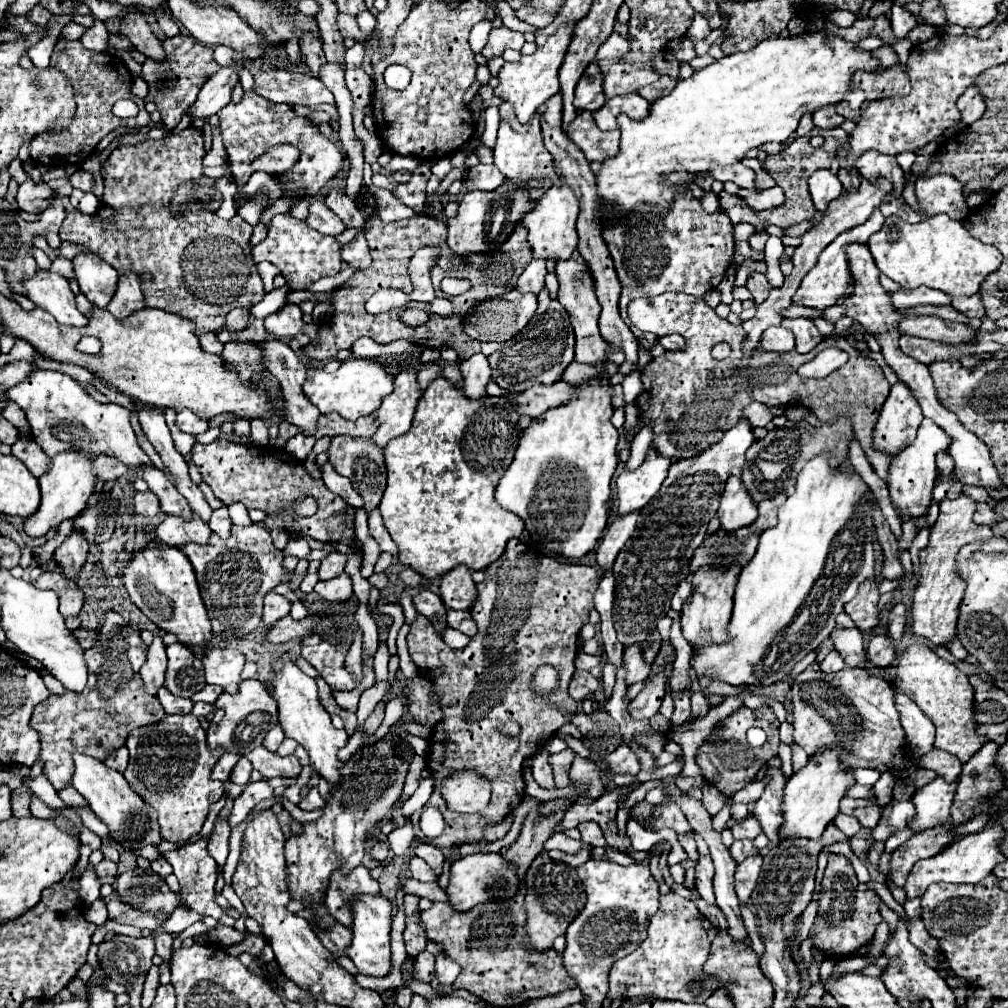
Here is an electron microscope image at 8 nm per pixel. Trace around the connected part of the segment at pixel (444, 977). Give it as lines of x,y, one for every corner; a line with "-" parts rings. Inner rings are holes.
446,955
436,957
436,979
440,979
442,983
452,985
456,981
456,977
460,975
460,971
462,971
462,967
456,961
452,961
450,957
446,957

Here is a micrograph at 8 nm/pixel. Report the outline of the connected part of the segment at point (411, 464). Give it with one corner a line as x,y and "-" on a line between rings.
436,377
428,385
418,401
410,431
392,439
384,449
388,483
378,509
384,527
400,549
400,563
416,569
426,579
436,579
460,563
470,569
486,569
504,553
508,539
522,533
524,521
516,513
502,509
494,499
494,489
514,461
522,435
518,419
518,407
504,397
484,395
470,399
446,377

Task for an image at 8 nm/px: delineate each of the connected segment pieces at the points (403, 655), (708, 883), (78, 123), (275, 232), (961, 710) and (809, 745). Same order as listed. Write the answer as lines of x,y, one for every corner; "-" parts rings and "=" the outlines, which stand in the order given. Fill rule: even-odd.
404,623
401,627
397,639
397,652
399,655
399,667
402,670
406,678
414,678
418,676
418,669
411,660
411,657
408,653
408,647
406,642
406,636
410,630
410,626
407,623
=
702,855
696,863
696,889
708,903
716,903
712,895
712,877
714,877
714,865
710,855
=
60,37
58,45
52,53
50,65
60,67
68,75
68,79
72,79
78,107
76,107
76,115
72,119
72,125
68,129
64,129
62,133
54,133
54,135
36,135
34,139
28,141
32,161
46,165
46,167
82,165
86,161
86,157
94,155
98,143
114,129
118,129
118,127
136,127
138,129
138,127
148,125
150,115
144,109
144,101
136,95
132,95
132,91
130,91
132,75
120,57
116,57
112,53
88,51
80,41
68,41
68,39
-
118,99
132,99
140,107
140,113
130,119
116,117
112,113
112,105
=
290,213
274,215
268,227
268,235
262,243
258,243
252,249
254,261
270,261
280,269
280,273
286,279
286,285
292,291
308,289
314,281
336,275
340,271
340,243
332,235
320,235
316,229
308,227
304,221
292,217
=
912,643
898,655
896,663
896,677
892,681
896,689
906,693
922,711
932,719
936,725
936,749
948,751
956,755
962,763
966,763
982,745
984,737
976,735
974,727
974,711
972,711
972,699
974,691
968,683
968,677
952,663
938,657
928,645
=
814,661
812,665
802,671
792,683
792,705
794,705
794,741
808,753
814,755
816,751
824,751
828,747
846,747
854,755
870,761
874,767
888,767
898,769
900,761
906,757
904,747
904,729
900,725
900,713
894,703
894,689
884,677
870,675
864,667
844,667
838,673
824,673
820,665

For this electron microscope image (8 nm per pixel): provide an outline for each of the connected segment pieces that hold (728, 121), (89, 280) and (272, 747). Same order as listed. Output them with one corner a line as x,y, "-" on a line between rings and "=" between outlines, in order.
810,33
786,39
766,39
750,51
722,57
720,61
694,73
690,79
682,79
670,95
652,103
648,119
632,121
626,115
620,115
620,155
616,155
616,159
606,159
600,173
596,175
604,217
630,211
664,211
672,201
672,195
666,187
668,173
698,175
702,171
712,171
714,167
732,165
740,161
748,149
760,147
762,143
782,143
796,131
798,121
806,111
814,113
824,105
840,103
844,99
851,109
862,108
866,100
864,92
850,86
852,73
862,69
882,71
882,65
868,51
856,49
856,43
846,43
840,37
824,33
=
82,251
74,259
74,271
76,281
80,285
80,291
88,297
88,301
96,307
106,307
116,291
118,271
104,263
98,255
92,251
=
276,725
276,727
272,727
272,731
268,731
268,735
266,735
266,739
264,739
264,747
266,747
268,751
276,753
276,749
280,747
282,741
284,741
284,731
282,731
280,725

